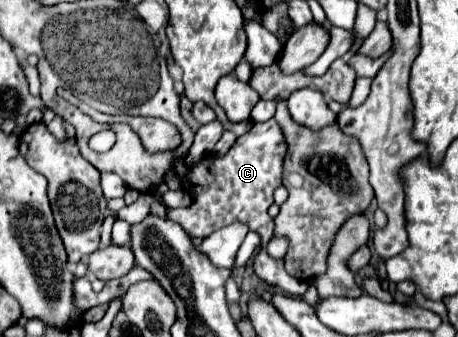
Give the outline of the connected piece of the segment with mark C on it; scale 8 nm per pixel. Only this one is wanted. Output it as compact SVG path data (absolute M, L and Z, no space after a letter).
M271 118L263 124L253 124L253 128L243 134L241 138L237 138L237 142L231 146L231 150L225 154L225 156L205 156L203 160L187 166L185 158L187 158L187 152L183 156L179 156L179 160L175 160L175 176L179 178L181 186L185 192L191 194L193 198L193 204L189 208L175 208L175 210L167 210L167 216L179 224L183 224L183 228L187 230L187 234L191 234L193 238L197 240L203 240L207 238L211 232L223 228L223 226L229 226L233 222L243 222L249 226L249 230L257 232L261 236L261 246L259 246L259 252L255 256L255 262L253 262L253 270L255 270L255 276L263 282L267 282L269 286L279 286L283 292L289 292L291 296L303 296L307 292L307 282L301 282L301 280L295 280L293 276L289 276L283 268L283 260L277 260L277 258L271 258L267 254L267 244L269 240L273 238L273 220L269 218L267 214L267 208L273 204L273 190L277 186L281 186L283 182L283 160L287 156L287 142L285 142L285 136L279 128L279 124Z

